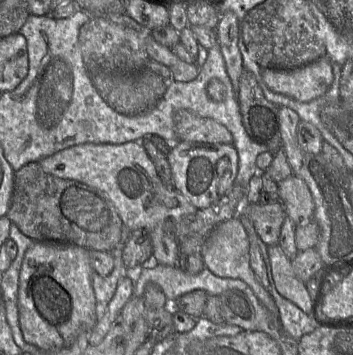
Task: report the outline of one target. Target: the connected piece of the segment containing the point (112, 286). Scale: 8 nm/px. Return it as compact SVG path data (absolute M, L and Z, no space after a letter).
M118 243L110 252L114 258L114 268L109 275L102 276L97 272L93 272L91 275L92 287L96 298L95 311L98 319L104 315L109 302L116 292L119 282L122 278L126 277L127 268L122 260L123 249L123 244Z

